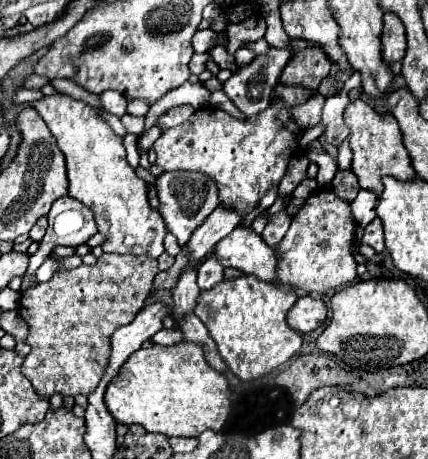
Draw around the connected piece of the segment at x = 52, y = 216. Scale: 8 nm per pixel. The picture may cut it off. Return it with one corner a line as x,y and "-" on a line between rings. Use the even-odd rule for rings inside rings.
69,195
59,197
53,203
47,217
49,217
47,233
41,241
39,251
31,257
31,263
23,275
19,293
25,293
29,287
37,285
35,271
51,255
53,247
57,247
57,245
77,247
81,243
87,243
87,239
97,233
97,225
93,221
93,215
89,213
89,209
85,209
85,205
81,205
77,199
73,199

